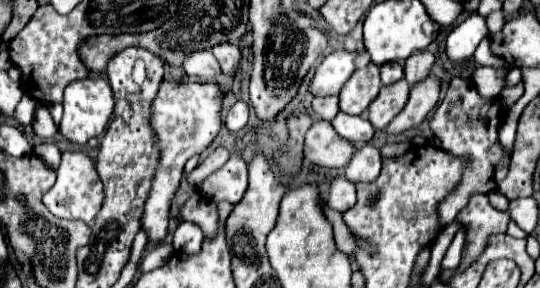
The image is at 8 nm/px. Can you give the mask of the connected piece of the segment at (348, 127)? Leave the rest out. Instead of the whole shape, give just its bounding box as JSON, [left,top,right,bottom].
[332,113,374,143]

